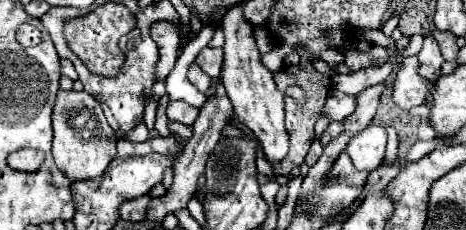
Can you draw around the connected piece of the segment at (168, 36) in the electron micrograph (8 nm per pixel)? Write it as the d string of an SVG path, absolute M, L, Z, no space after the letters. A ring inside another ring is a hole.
M162 20L162 22L152 24L150 36L160 50L160 60L156 64L156 74L158 74L158 80L162 80L172 72L172 68L176 64L176 58L178 58L178 42L180 42L178 28L176 28L176 24Z

